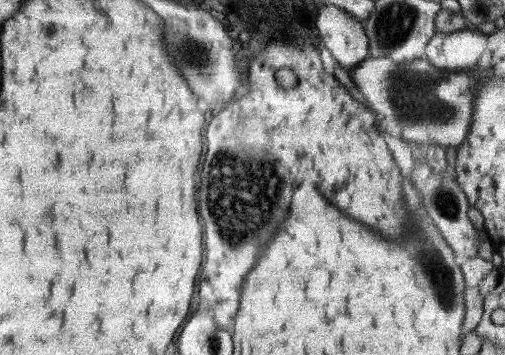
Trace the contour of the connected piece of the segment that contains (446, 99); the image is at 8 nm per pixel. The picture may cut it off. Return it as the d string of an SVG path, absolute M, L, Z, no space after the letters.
M368 56L355 66L350 77L366 104L371 106L375 113L383 114L380 122L380 127L384 128L383 132L395 138L417 142L417 144L436 144L444 149L446 146L457 148L466 142L474 113L472 111L474 110L474 94L478 88L475 75L467 74L467 72L455 74L453 71L437 68L425 56L404 63L396 63L389 57Z

